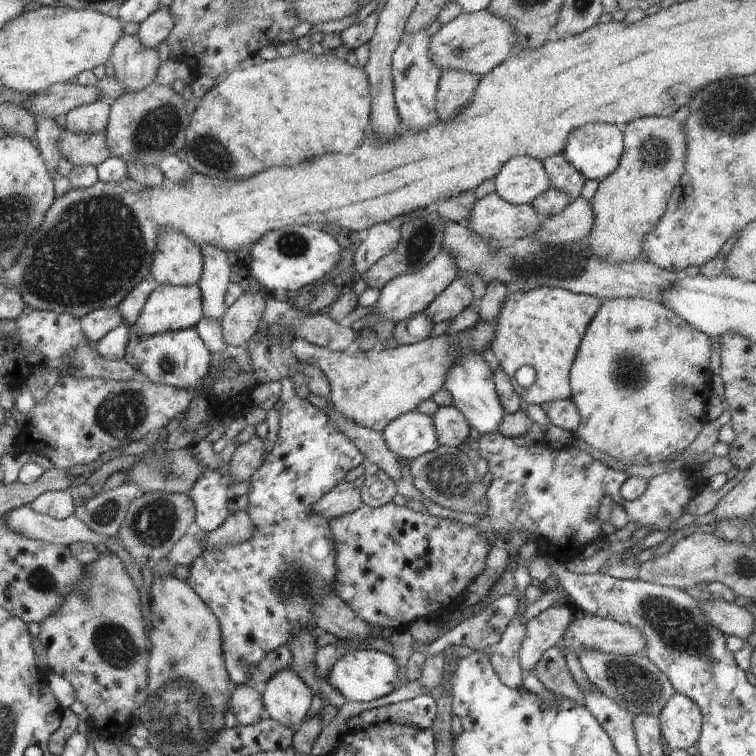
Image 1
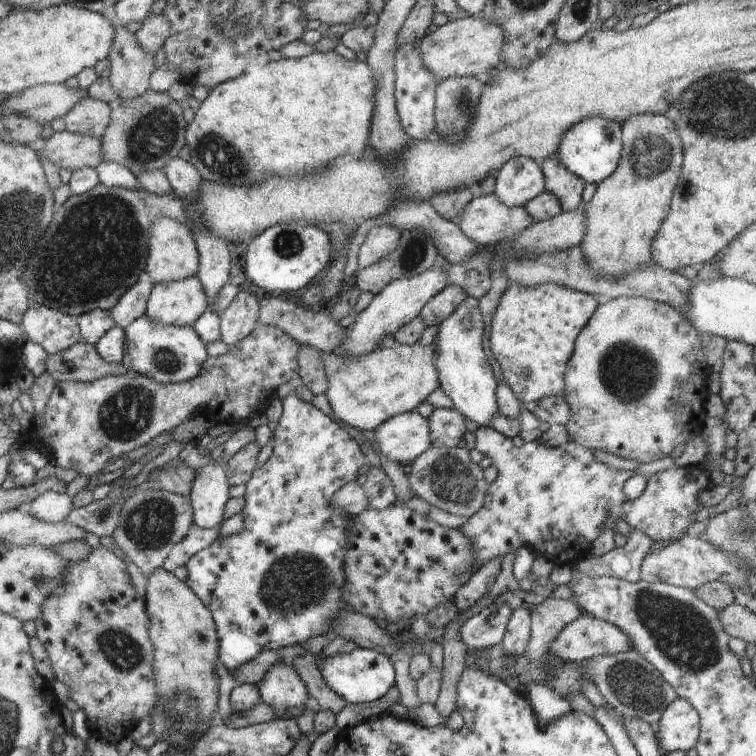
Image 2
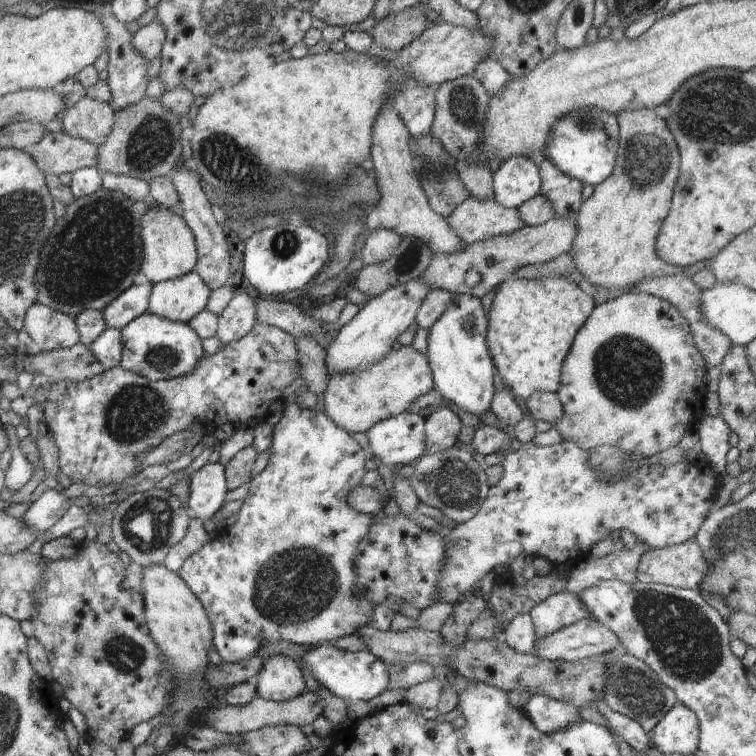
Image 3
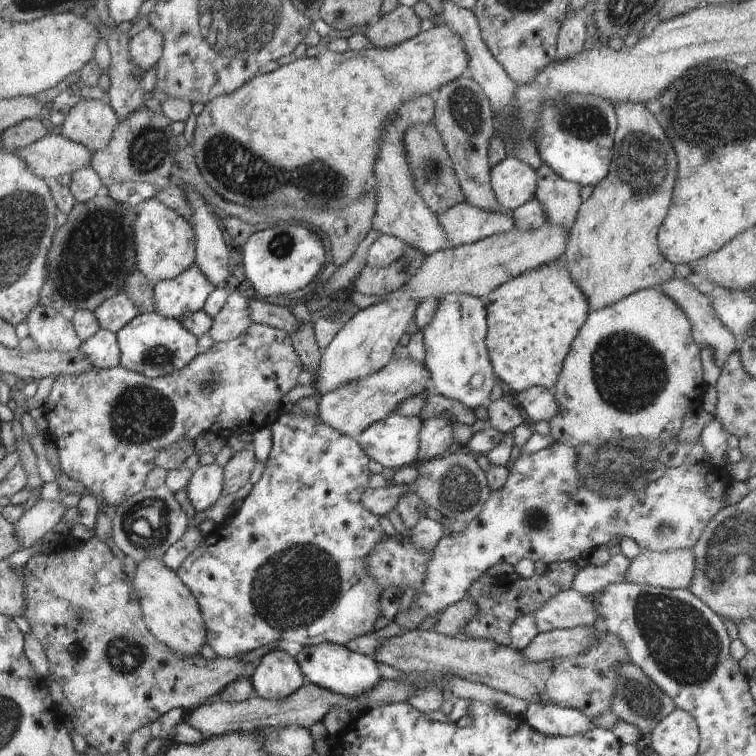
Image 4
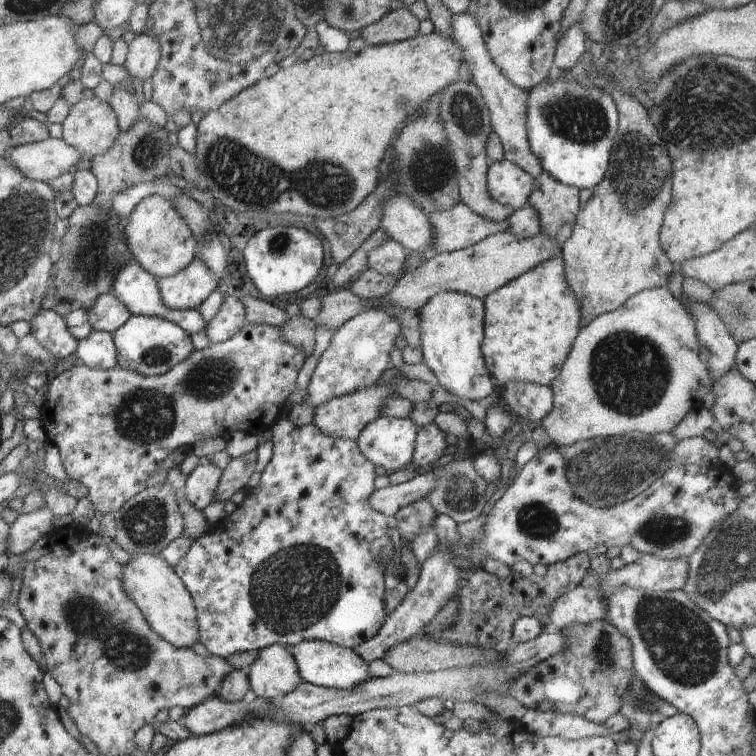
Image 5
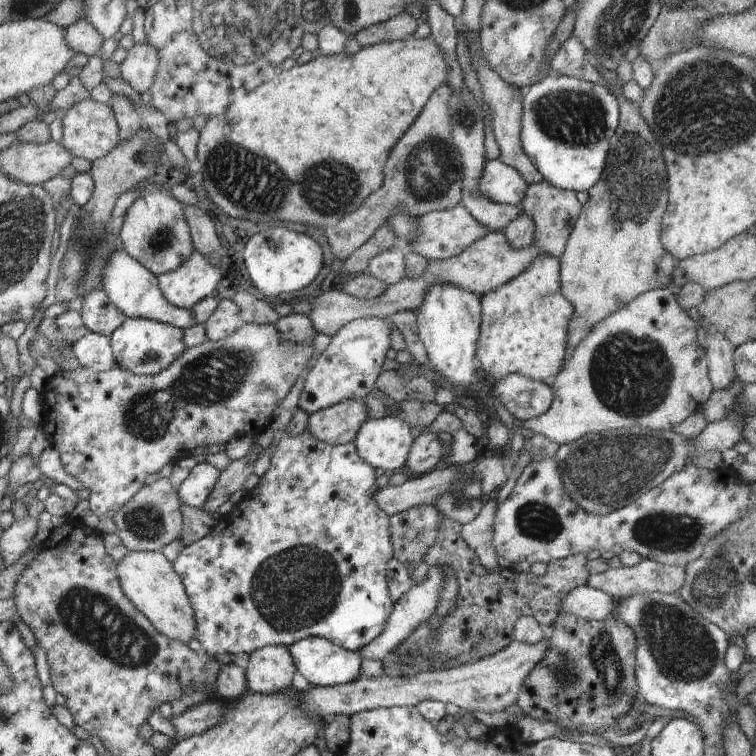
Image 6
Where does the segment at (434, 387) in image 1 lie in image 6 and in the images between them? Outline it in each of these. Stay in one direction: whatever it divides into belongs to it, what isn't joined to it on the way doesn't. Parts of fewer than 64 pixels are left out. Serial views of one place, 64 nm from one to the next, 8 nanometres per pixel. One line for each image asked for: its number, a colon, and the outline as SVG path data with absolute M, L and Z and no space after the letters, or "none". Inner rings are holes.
2: M433 344L431 346L395 346L379 348L367 356L343 358L341 354L323 354L323 368L329 378L329 390L325 398L329 408L349 432L373 432L383 422L413 412L425 396L439 388L437 372L433 366Z
3: M409 348L391 350L381 362L371 364L363 372L349 372L341 376L331 376L327 390L323 392L323 414L331 418L347 434L367 432L377 422L403 414L409 404L433 390L433 376L425 354Z
4: M409 356L399 360L393 358L383 370L375 372L373 376L351 382L343 388L333 390L331 394L323 394L321 400L317 400L317 416L325 426L337 430L343 436L355 438L363 430L367 430L367 426L391 416L395 406L399 406L405 398L413 398L421 392L431 392L431 374L427 372L429 370L423 366L423 362L413 362L409 360Z
5: M379 380L371 386L371 388L365 388L365 390L359 390L359 392L353 392L349 396L343 396L343 398L335 398L335 400L329 400L325 402L323 406L315 408L315 414L313 414L313 426L317 426L317 430L321 430L325 436L331 436L333 440L351 440L355 442L357 436L361 434L361 430L379 418L379 406L387 402L387 398L393 398L391 396L391 388L383 388L379 384Z
6: M361 398L343 400L333 406L327 406L319 412L309 414L307 432L311 438L327 442L327 444L343 444L353 442L359 426L369 420L367 406Z

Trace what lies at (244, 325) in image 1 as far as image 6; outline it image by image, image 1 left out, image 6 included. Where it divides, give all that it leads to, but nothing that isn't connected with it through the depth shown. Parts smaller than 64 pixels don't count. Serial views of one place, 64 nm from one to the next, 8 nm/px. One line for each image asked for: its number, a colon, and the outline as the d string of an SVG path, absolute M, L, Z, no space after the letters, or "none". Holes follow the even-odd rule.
2: M239 290L237 298L233 298L233 302L219 316L221 340L229 346L235 346L237 342L243 342L243 338L247 338L257 324L259 302L255 300L255 296Z
3: M235 292L225 310L217 316L217 344L225 346L241 340L249 330L253 330L255 322L255 300L243 292Z
4: M231 294L231 296L227 296L227 302L213 318L213 324L207 332L207 336L213 344L229 342L233 338L239 338L243 334L243 330L247 330L249 324L251 324L251 318L249 318L247 298L243 298L239 294Z
5: M225 294L225 300L219 306L219 312L207 322L205 332L207 332L207 338L211 344L219 344L219 342L233 338L245 326L245 322L247 322L245 310L243 310L243 304L239 302L239 298Z
6: M221 300L215 308L215 312L203 322L205 338L209 342L219 342L227 338L229 334L235 334L243 326L243 320L239 318L239 304L233 300Z

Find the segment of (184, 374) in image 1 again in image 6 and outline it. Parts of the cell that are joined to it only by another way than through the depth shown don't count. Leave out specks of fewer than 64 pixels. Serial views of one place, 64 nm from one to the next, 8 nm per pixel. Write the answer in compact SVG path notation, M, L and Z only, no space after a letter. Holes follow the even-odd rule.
M125 318L125 322L115 332L111 332L109 346L115 366L131 372L133 376L155 376L171 366L185 350L183 332L179 328L145 318Z

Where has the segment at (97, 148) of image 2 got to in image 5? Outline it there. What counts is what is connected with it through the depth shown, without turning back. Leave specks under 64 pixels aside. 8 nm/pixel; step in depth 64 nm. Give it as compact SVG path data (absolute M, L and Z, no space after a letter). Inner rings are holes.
M47 138L43 142L9 148L3 158L21 170L23 176L47 184L65 174L69 168L75 168L75 164L81 160L81 154L79 150L67 146L63 138Z

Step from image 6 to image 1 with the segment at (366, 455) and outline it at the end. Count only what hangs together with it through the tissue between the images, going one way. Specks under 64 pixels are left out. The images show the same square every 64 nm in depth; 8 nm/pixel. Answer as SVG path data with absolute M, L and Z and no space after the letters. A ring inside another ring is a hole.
M413 410L391 420L381 432L387 450L397 456L401 464L407 464L427 452L439 448L435 428L429 416Z

